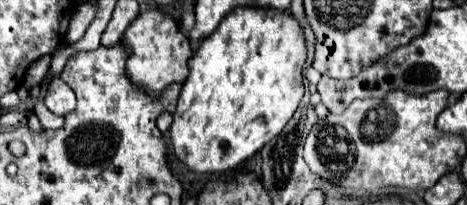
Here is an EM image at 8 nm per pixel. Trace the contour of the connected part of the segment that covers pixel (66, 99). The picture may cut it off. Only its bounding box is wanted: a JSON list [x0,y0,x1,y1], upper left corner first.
[45,76,75,116]

